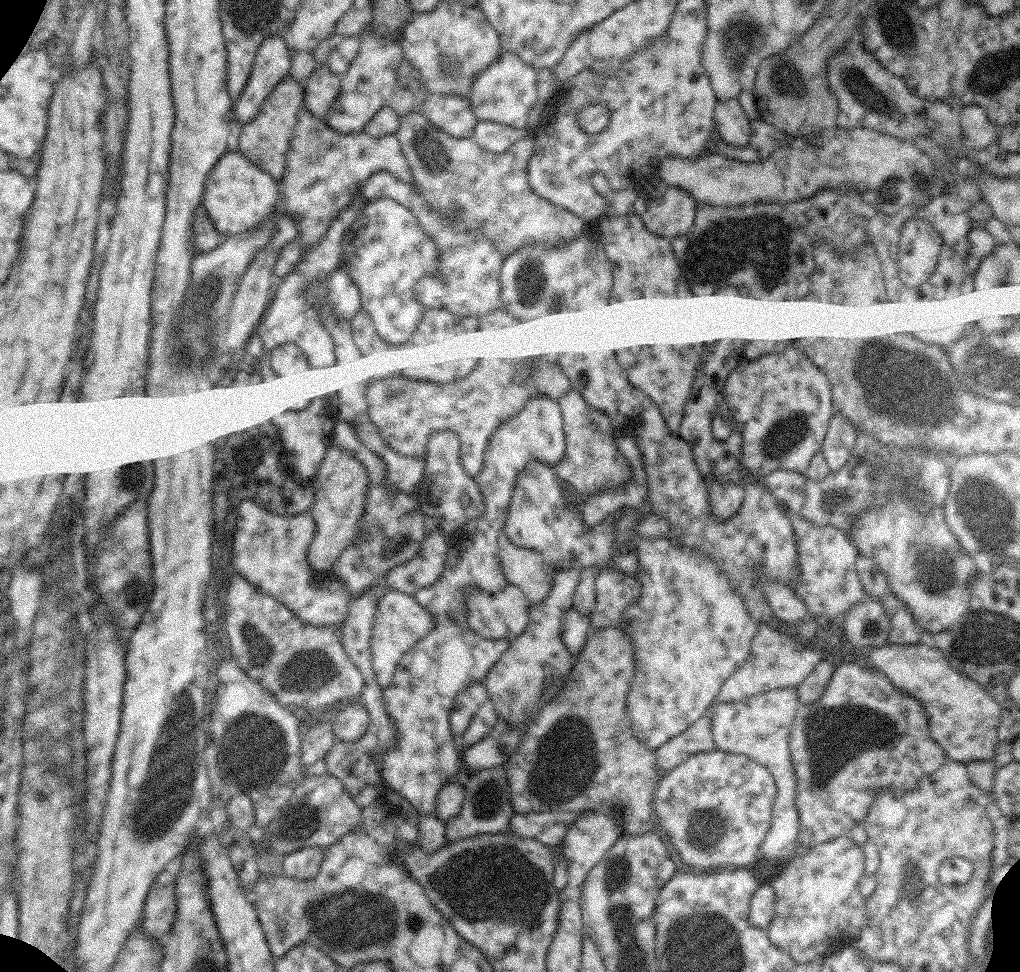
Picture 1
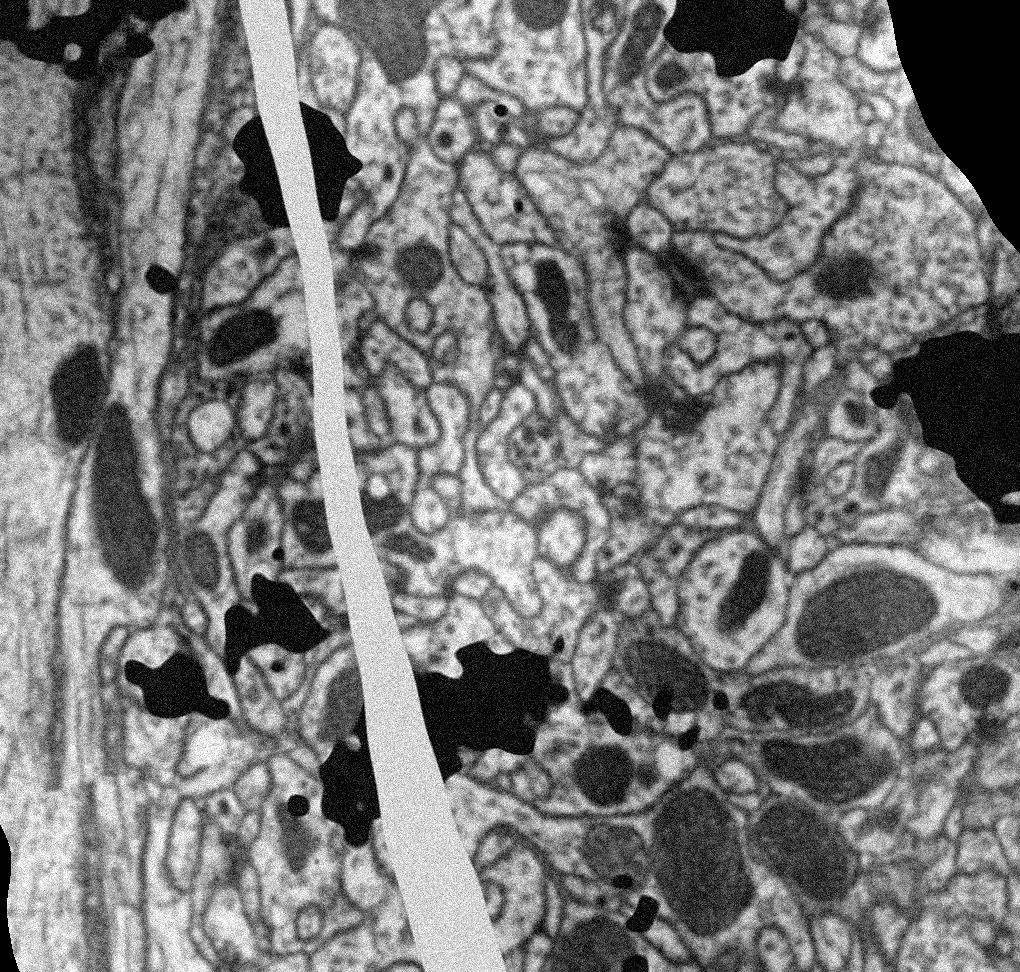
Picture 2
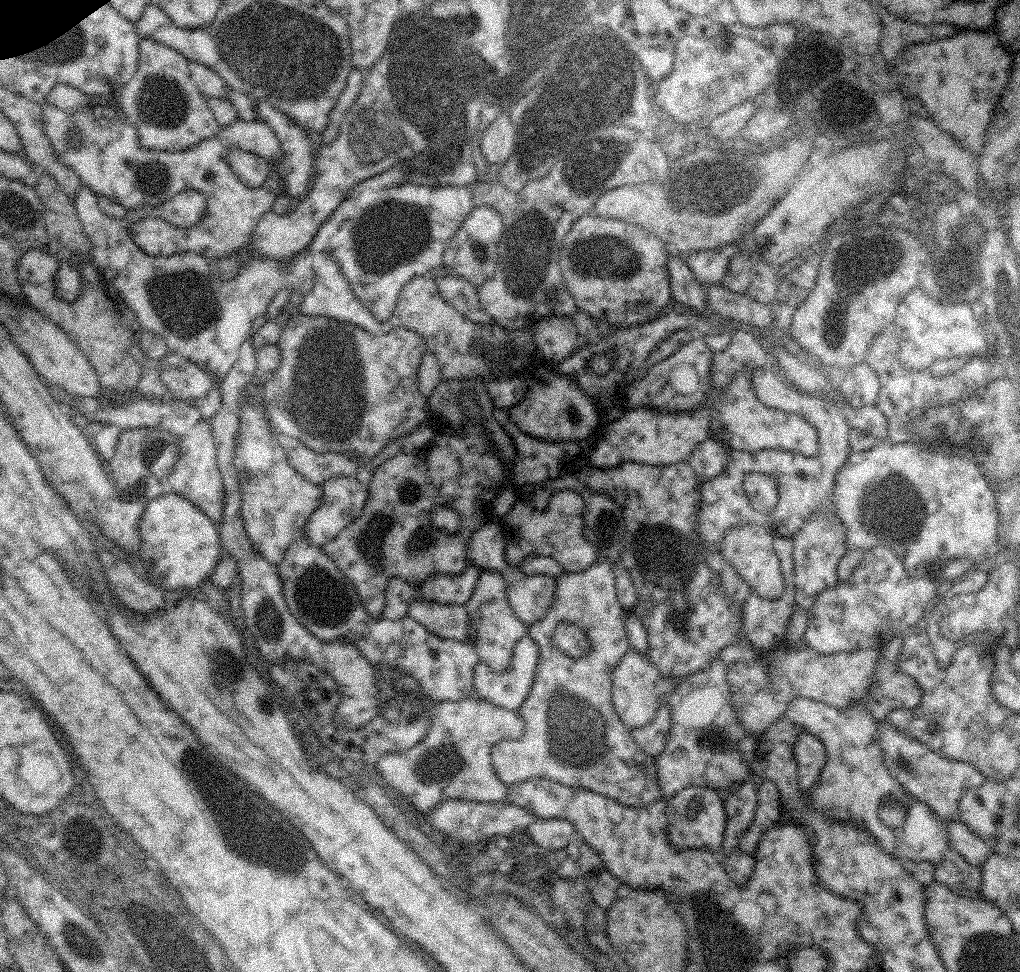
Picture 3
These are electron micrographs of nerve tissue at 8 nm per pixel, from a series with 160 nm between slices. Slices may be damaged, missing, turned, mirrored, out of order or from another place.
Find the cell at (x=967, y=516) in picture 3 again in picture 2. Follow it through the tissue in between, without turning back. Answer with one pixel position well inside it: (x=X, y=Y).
(x=814, y=202)

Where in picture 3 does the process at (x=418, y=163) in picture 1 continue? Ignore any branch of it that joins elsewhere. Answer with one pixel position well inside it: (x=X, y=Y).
(x=338, y=388)

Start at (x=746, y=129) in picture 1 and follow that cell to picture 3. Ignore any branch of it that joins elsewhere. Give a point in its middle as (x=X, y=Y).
(x=497, y=142)

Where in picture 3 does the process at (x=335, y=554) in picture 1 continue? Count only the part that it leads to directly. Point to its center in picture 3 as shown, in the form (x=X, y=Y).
(x=394, y=536)

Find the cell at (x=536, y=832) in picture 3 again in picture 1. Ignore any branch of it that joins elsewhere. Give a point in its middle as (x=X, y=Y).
(x=349, y=724)

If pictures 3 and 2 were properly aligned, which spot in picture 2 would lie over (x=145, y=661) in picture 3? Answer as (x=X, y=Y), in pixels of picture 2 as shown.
(x=77, y=591)

